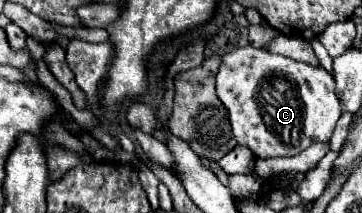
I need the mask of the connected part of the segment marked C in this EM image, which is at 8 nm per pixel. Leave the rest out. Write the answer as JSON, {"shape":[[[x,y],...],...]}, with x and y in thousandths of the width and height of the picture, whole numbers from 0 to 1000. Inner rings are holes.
{"shape":[[[702,216],[646,225],[613,263],[608,329],[597,347],[597,451],[613,469],[635,535],[641,629],[657,676],[685,685],[707,742],[762,742],[762,732],[818,732],[845,704],[856,676],[906,667],[923,592],[945,535],[928,394],[895,319],[862,319],[851,300],[818,291],[807,272],[751,254]]]}

